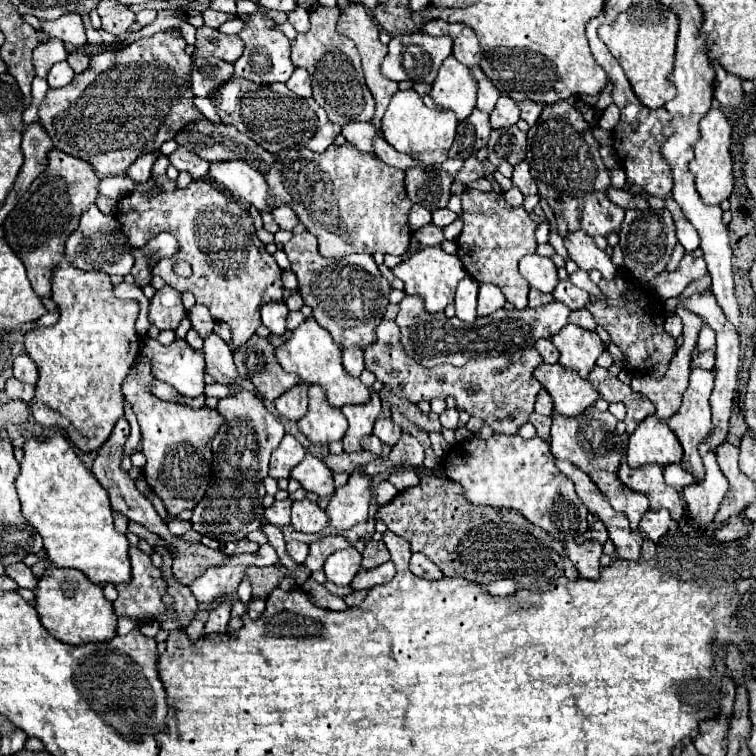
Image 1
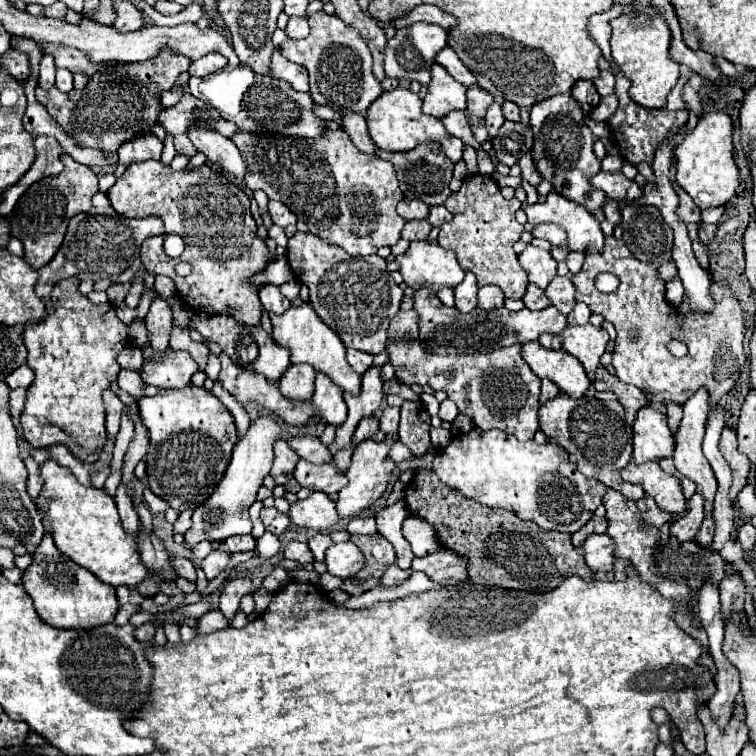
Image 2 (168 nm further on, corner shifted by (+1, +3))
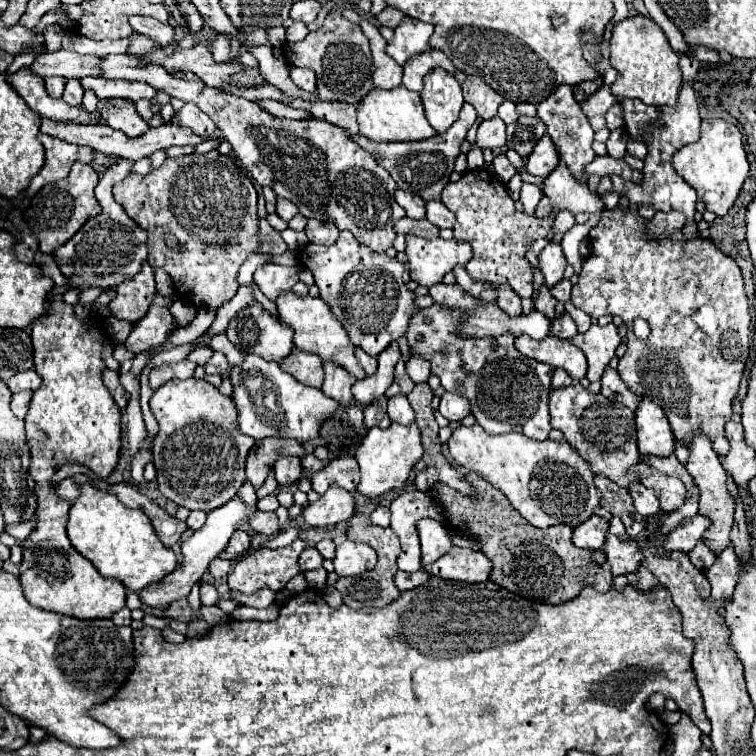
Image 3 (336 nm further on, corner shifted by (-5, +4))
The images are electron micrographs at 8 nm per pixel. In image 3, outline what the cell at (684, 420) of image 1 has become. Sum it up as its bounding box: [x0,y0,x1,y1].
[686,434,734,556]

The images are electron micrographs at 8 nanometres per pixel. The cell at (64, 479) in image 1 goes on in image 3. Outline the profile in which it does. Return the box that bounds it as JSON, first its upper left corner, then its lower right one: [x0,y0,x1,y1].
[68,484,176,592]

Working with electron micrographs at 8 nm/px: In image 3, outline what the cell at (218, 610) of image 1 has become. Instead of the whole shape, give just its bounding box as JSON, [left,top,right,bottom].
[228,538,310,594]

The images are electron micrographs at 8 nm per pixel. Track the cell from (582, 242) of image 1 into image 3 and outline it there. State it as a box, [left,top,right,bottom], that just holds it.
[542,160,604,214]

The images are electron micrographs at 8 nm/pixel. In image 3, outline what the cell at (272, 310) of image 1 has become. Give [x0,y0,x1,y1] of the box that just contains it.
[254,262,298,302]

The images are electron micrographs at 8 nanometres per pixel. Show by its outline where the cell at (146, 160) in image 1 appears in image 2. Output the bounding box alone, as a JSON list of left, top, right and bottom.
[118,135,162,167]

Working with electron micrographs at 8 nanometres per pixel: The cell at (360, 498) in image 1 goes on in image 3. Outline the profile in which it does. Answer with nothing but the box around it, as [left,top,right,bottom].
[356,422,422,496]

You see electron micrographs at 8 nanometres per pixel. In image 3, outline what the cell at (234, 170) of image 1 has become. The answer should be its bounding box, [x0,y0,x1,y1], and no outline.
[174,104,216,136]

